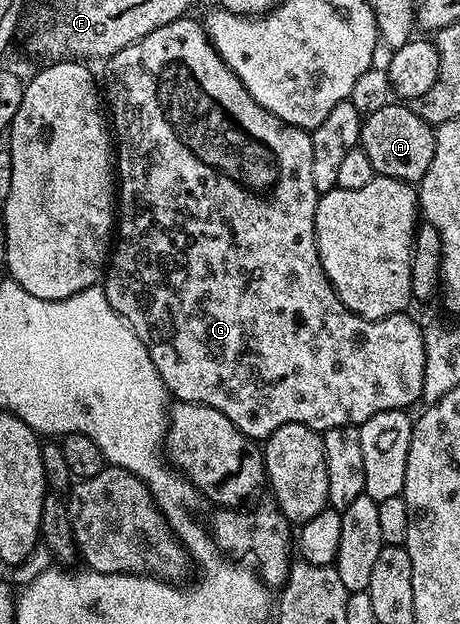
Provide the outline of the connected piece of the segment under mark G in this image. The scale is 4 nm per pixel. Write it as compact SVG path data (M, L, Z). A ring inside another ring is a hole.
M193 16L180 18L171 24L163 24L163 28L155 28L155 32L147 32L147 36L143 36L143 40L139 40L135 44L131 44L127 48L112 54L104 63L104 66L103 98L107 103L108 117L111 119L111 134L115 139L115 178L119 183L119 213L115 218L115 245L112 247L111 257L108 259L103 271L103 289L111 308L121 317L121 321L129 323L129 327L135 332L135 336L139 336L139 340L143 340L143 344L147 348L147 352L151 356L151 360L155 364L155 368L170 395L177 402L194 402L200 406L210 406L219 412L223 412L223 416L227 416L227 420L231 420L231 424L235 424L235 428L239 428L248 438L254 440L269 438L271 432L275 432L275 428L283 428L283 424L303 424L313 430L322 432L336 426L360 427L362 422L371 420L371 416L375 416L379 412L405 410L409 408L413 401L418 401L422 397L424 386L424 336L422 334L422 323L419 324L415 319L408 318L410 315L405 312L392 314L379 320L360 318L359 315L352 314L343 304L343 300L339 300L335 288L329 282L328 276L323 272L323 264L319 260L317 237L315 236L315 208L317 207L319 195L315 188L315 180L311 180L310 131L300 130L297 126L279 120L279 116L267 112L267 108L263 108L257 103L251 96L251 92L247 92L247 88L243 88L239 76L235 76L235 72L231 72L231 68L227 68L227 64L219 56L219 52L210 42L208 34L205 33L204 25L198 19L196 22Z

